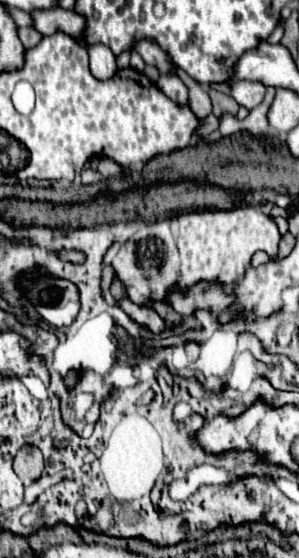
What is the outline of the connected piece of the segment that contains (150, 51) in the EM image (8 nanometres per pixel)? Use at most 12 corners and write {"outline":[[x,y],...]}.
{"outline":[[147,38],[135,40],[133,50],[161,74],[173,72],[165,54]]}

